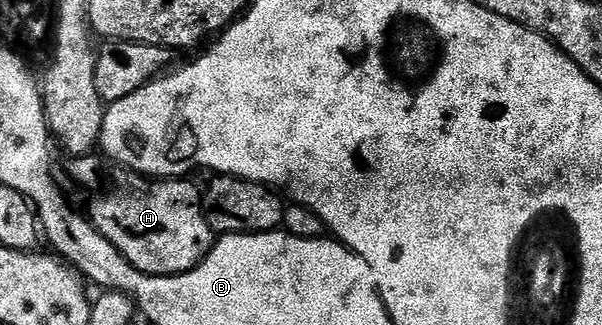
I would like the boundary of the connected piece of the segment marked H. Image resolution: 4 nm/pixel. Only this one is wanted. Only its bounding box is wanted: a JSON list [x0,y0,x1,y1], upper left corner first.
[68,156,214,277]

